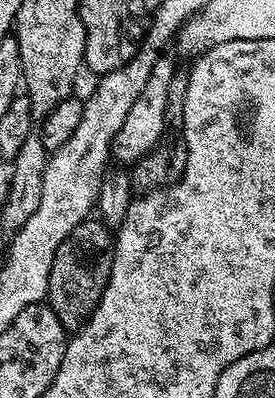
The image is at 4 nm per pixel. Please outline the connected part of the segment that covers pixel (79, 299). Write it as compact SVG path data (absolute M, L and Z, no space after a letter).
M87 217L82 220L64 241L60 241L60 249L56 249L56 257L52 257L52 273L48 277L48 293L46 299L48 306L60 317L60 325L64 325L67 332L73 333L80 330L92 317L104 289L108 285L108 277L114 260L115 236L109 227L106 227L98 217Z

